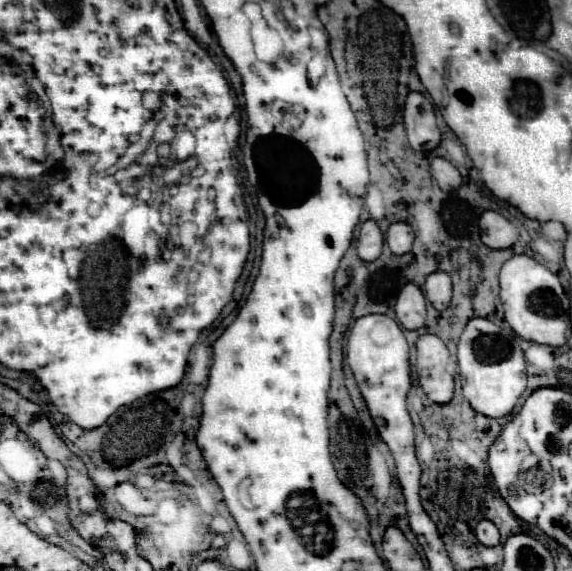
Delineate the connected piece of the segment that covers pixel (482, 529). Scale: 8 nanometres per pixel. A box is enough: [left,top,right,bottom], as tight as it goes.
[476,520,500,546]

